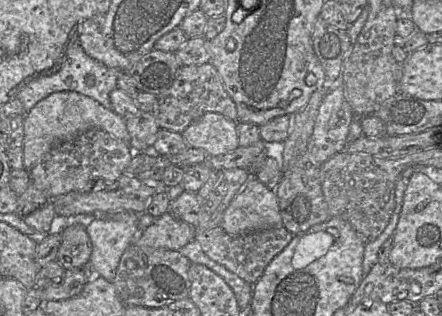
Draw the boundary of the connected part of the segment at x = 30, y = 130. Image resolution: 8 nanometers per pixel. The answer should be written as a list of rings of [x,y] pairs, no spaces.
[[[75,91],[52,93],[24,115],[23,168],[29,171],[54,146],[71,141],[90,129],[102,129],[126,144],[130,142],[126,120],[113,110]]]

